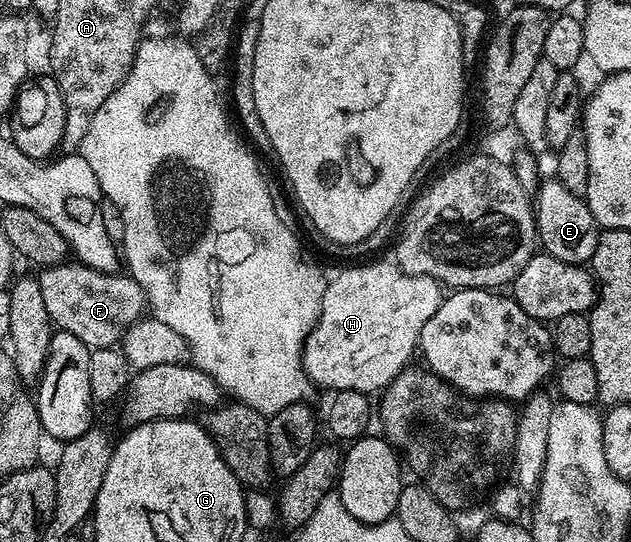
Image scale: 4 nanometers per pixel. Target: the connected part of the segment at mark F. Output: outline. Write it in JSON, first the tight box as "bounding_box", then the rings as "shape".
{"bounding_box":[39,261,146,349],"shape":[[[65,261],[57,267],[45,267],[39,272],[42,297],[46,300],[46,313],[50,313],[53,324],[66,333],[74,333],[89,349],[116,347],[125,333],[146,315],[146,296],[138,281],[127,273],[99,271],[79,261]]]}

